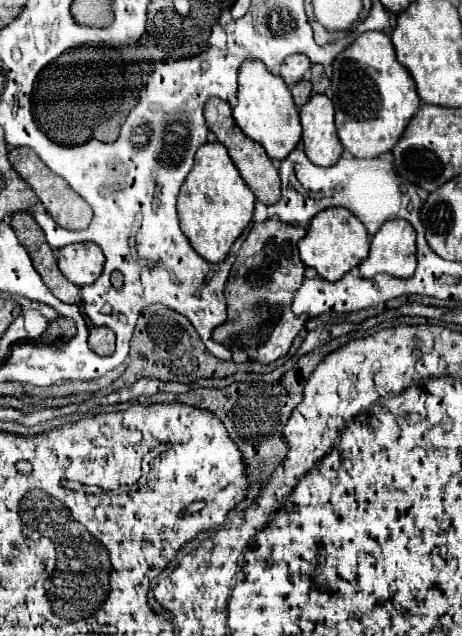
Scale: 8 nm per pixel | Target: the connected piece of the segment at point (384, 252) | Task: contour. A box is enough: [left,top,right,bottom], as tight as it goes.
[359,220,415,278]

